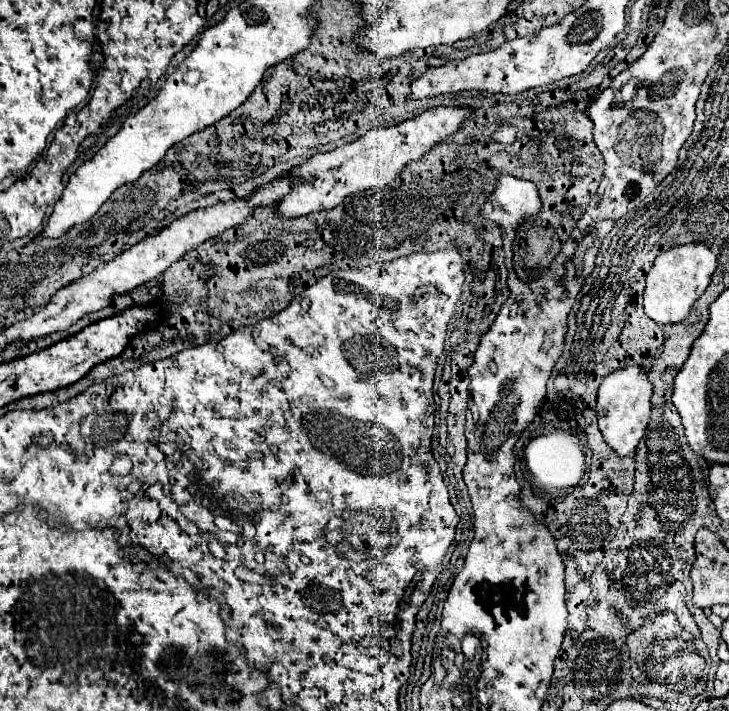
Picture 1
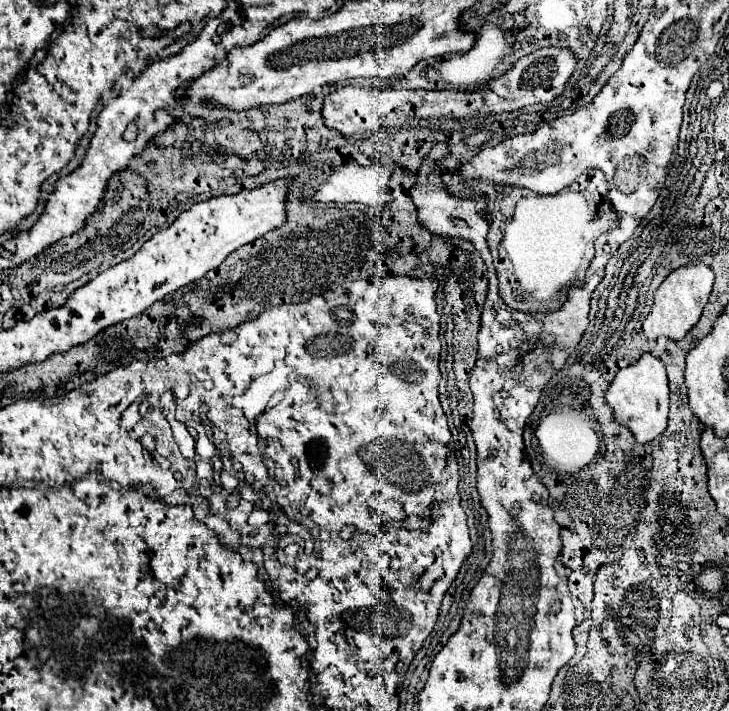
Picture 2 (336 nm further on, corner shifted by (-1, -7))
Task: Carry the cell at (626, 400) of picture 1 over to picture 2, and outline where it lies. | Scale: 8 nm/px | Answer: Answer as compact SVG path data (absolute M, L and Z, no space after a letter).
M644 353L634 365L618 371L604 397L610 409L614 411L614 419L632 431L638 445L650 443L666 429L668 405L670 405L666 369L664 363L652 357L650 353Z

